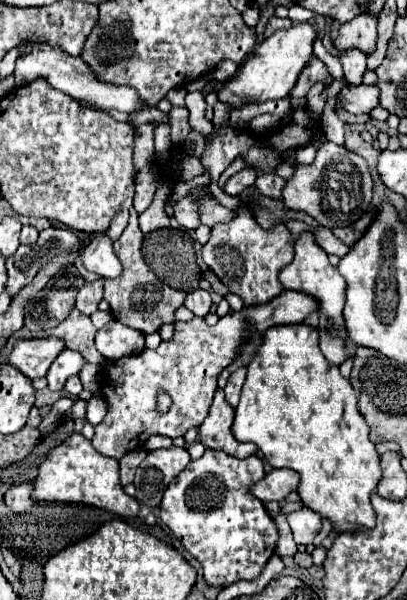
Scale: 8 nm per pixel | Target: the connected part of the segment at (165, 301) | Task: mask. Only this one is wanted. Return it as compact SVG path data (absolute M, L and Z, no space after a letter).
M131 207L129 209L129 223L123 231L123 235L113 243L115 255L121 259L123 273L115 279L105 279L105 293L103 299L109 303L111 313L117 321L123 325L137 329L141 333L155 333L163 323L173 323L175 321L175 311L183 305L185 301L185 291L171 289L153 275L153 271L145 265L143 255L141 255L141 243L143 243L143 233L139 229L139 213Z

